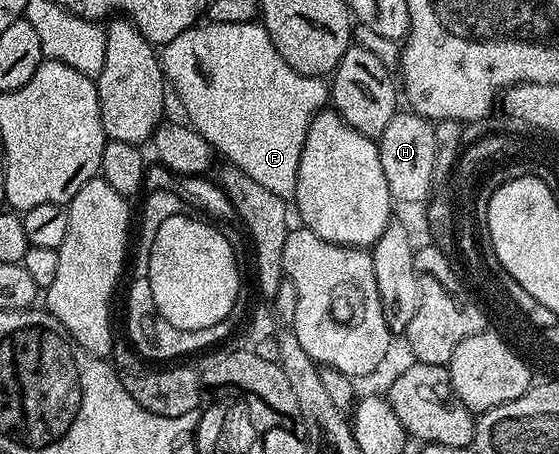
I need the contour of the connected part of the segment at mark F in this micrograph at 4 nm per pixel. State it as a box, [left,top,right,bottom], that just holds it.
[161,23,329,197]

